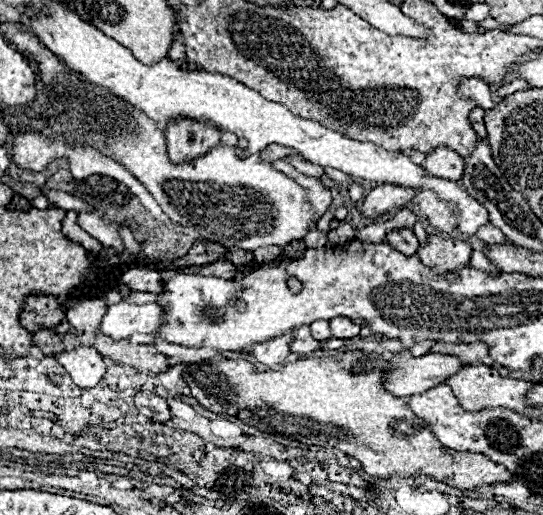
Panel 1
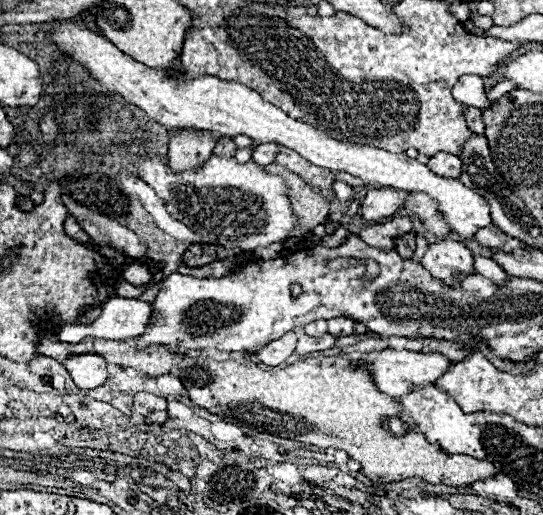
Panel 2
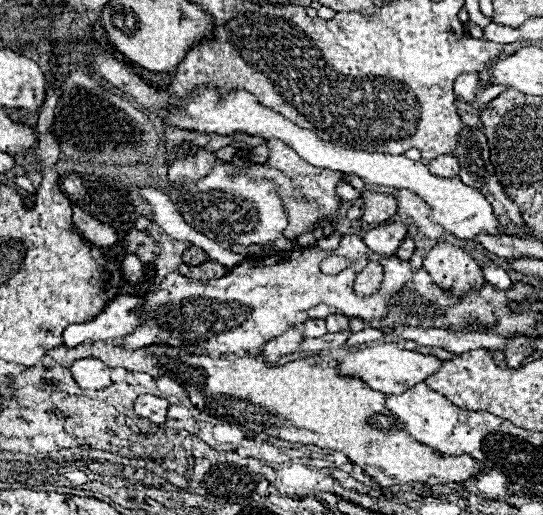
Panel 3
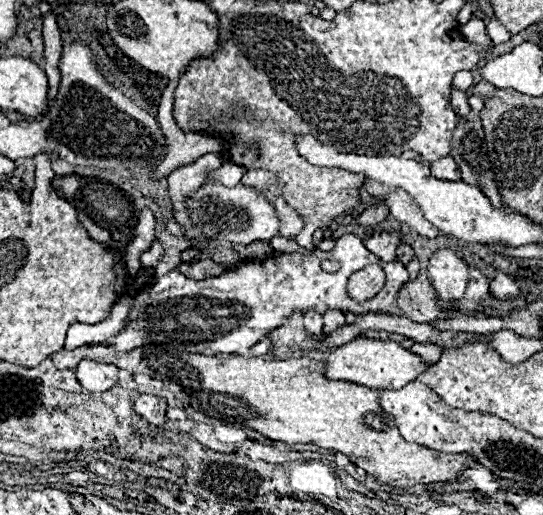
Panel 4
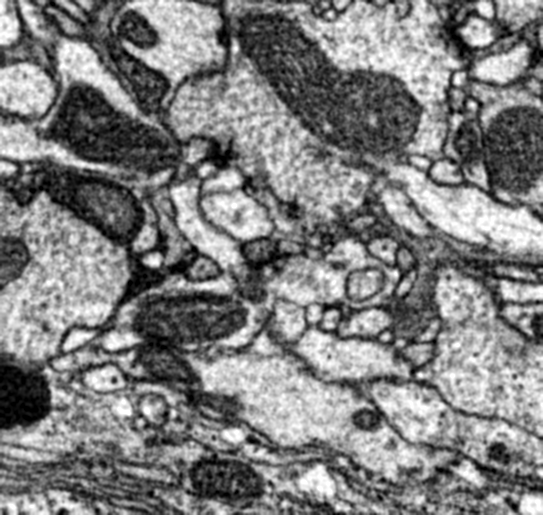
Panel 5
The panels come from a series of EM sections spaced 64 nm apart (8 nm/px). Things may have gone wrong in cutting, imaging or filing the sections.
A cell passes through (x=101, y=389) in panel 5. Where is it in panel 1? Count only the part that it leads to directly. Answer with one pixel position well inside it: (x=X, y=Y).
(x=87, y=367)

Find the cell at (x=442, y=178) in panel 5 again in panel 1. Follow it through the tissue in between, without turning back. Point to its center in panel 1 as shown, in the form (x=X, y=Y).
(x=442, y=163)

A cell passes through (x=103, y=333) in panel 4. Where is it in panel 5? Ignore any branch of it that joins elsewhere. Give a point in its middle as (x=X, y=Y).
(x=77, y=338)

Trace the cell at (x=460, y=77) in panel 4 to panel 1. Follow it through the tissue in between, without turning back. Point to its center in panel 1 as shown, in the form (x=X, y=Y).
(x=478, y=90)

